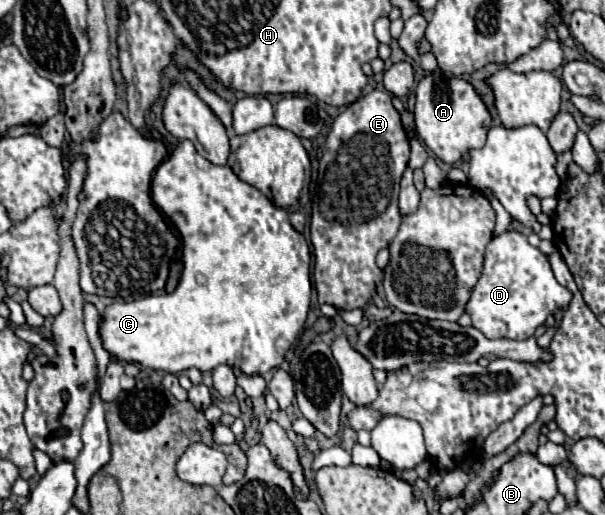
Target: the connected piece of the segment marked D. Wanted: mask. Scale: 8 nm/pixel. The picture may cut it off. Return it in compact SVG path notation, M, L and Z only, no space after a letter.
M502 232L500 236L492 236L486 246L484 268L472 288L466 312L472 318L472 326L486 338L526 340L534 336L536 328L542 326L548 316L568 306L570 300L572 292L558 284L548 256L534 248L522 232Z

